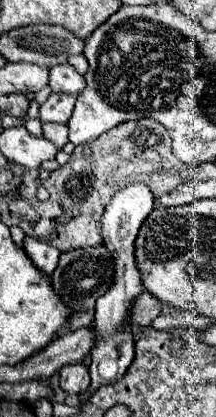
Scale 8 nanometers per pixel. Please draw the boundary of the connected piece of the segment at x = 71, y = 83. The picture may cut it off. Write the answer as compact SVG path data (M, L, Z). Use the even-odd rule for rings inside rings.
M61 63L49 69L49 87L57 93L79 95L85 89L85 79L69 63Z

